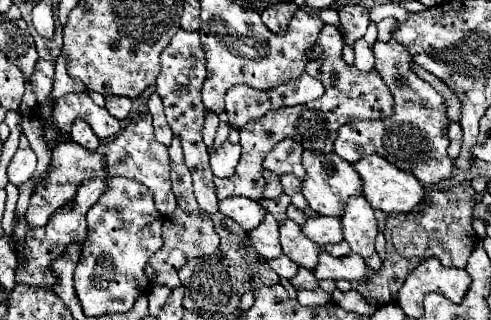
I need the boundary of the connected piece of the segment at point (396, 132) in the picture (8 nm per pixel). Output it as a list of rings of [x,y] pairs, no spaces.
[[[390,40],[386,44],[376,42],[374,56],[376,56],[376,70],[384,78],[386,86],[394,96],[396,102],[394,114],[384,120],[362,120],[342,126],[334,142],[334,152],[350,164],[368,154],[380,154],[400,170],[414,174],[420,180],[420,184],[426,186],[450,178],[452,160],[448,158],[446,152],[450,122],[446,118],[444,98],[410,70],[412,56],[396,40]]]

